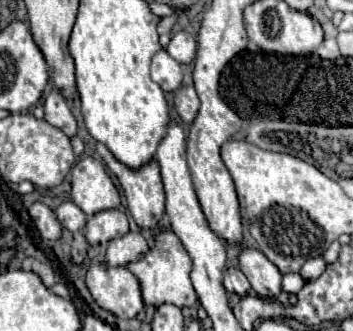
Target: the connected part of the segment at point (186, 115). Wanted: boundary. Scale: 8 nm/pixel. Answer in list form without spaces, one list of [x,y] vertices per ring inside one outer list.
[[[180,87],[174,95],[174,107],[176,107],[182,123],[192,123],[200,109],[200,99],[198,99],[194,87]]]

